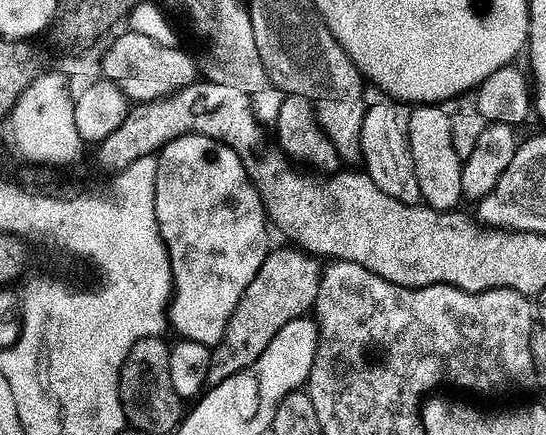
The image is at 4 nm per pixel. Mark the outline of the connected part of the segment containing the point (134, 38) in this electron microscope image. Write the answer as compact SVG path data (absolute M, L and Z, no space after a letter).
M131 30L125 31L104 54L103 77L136 104L150 104L174 96L180 89L197 83L200 68L193 58L178 46L164 46L155 39Z

